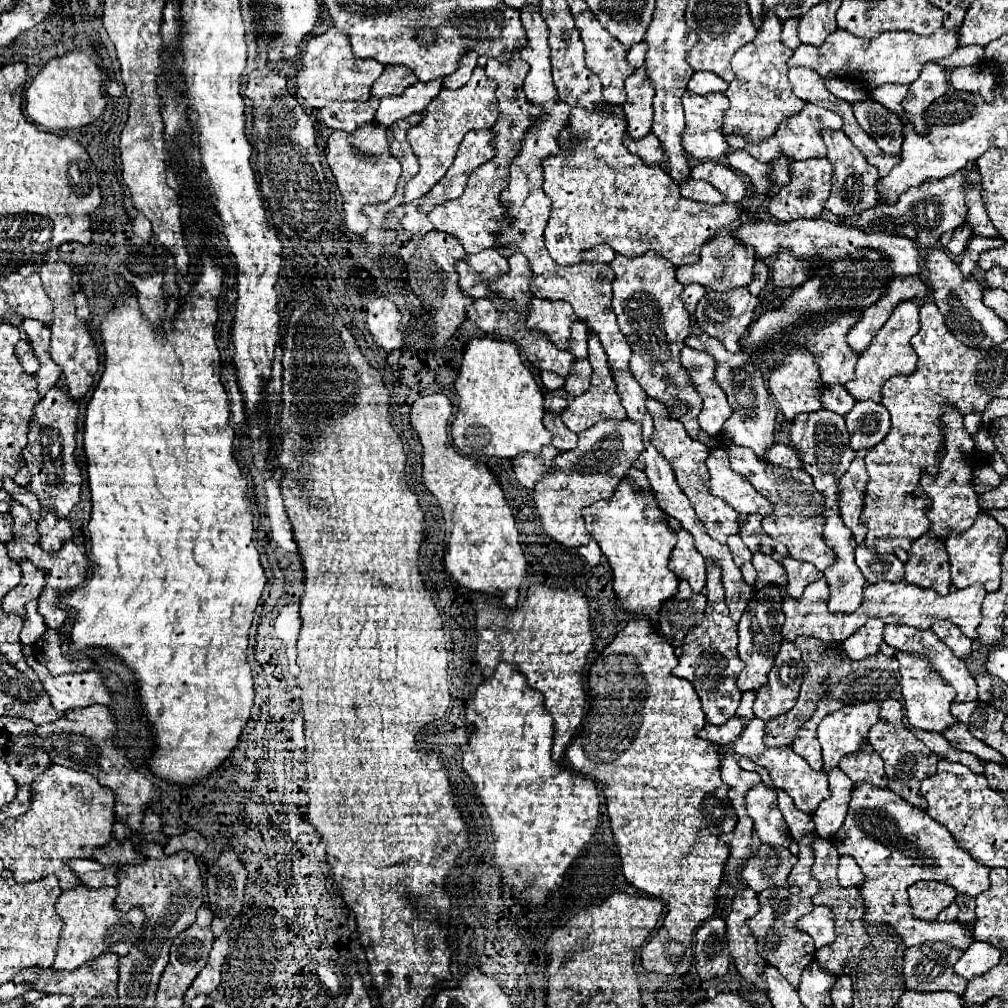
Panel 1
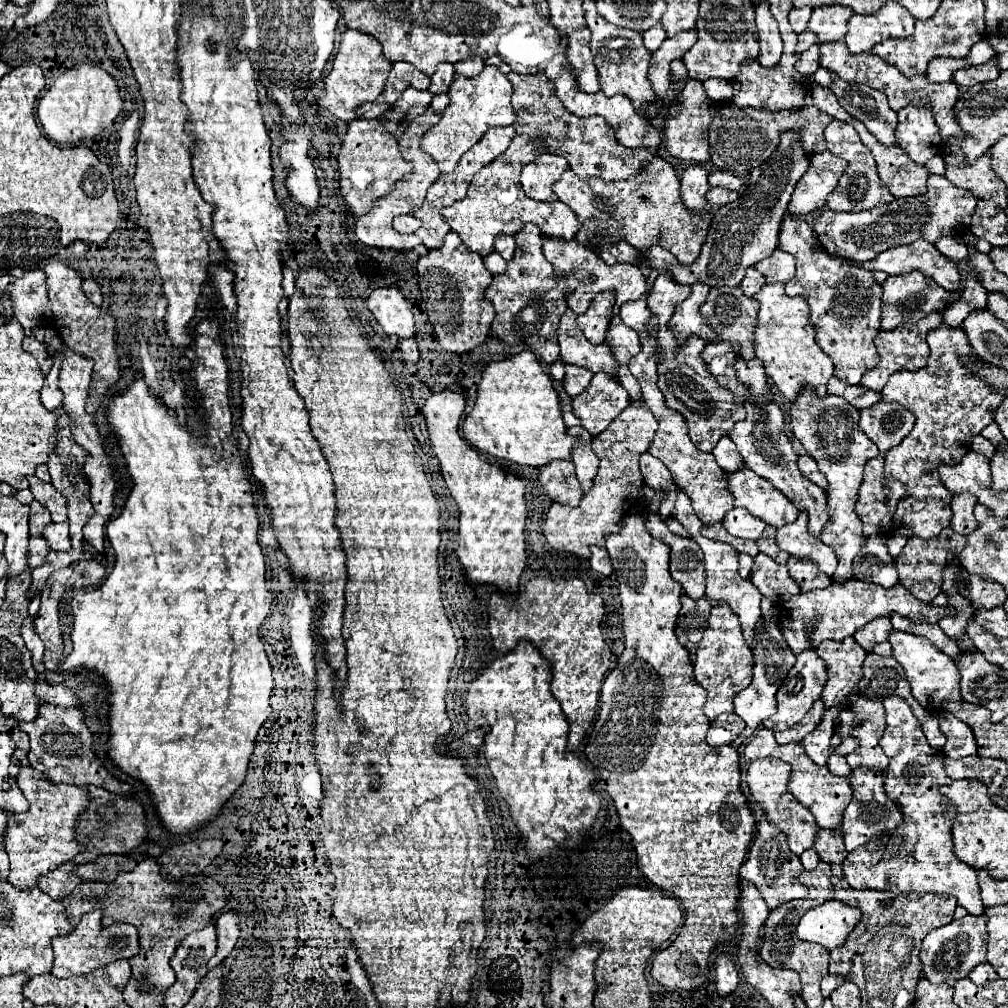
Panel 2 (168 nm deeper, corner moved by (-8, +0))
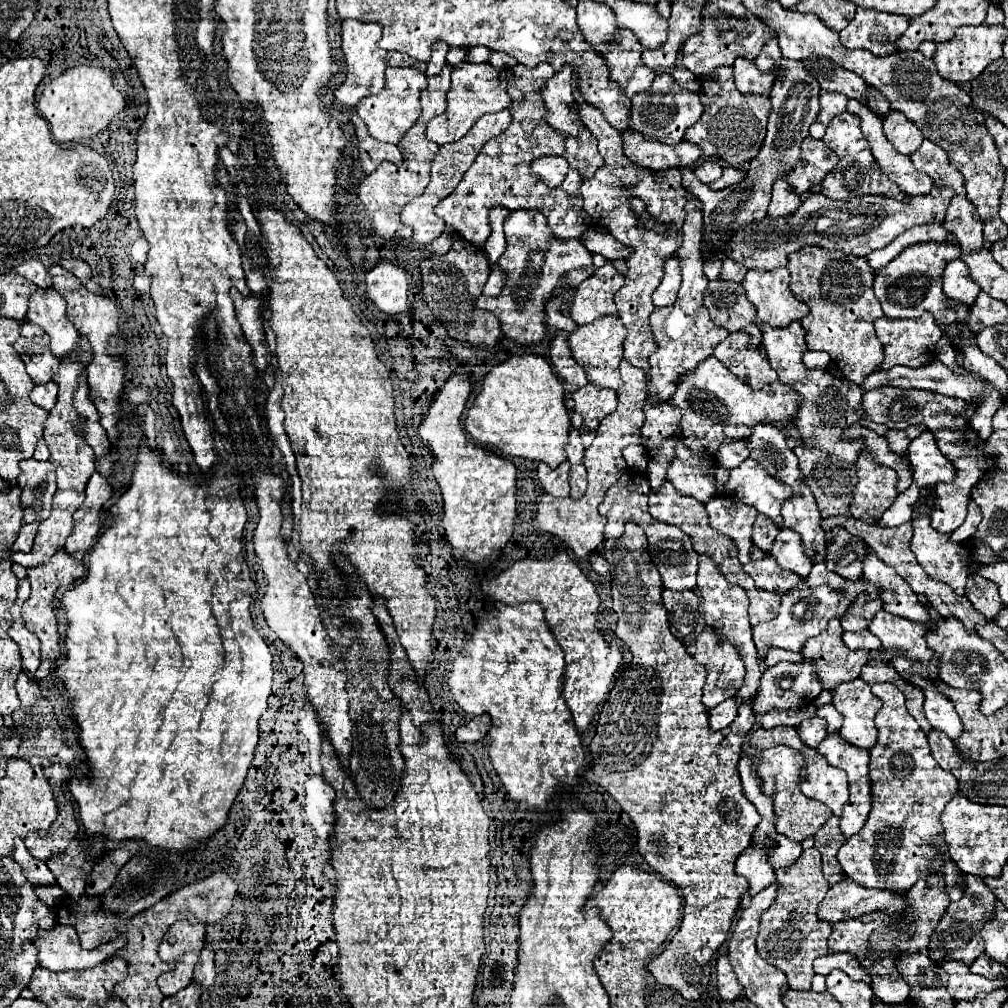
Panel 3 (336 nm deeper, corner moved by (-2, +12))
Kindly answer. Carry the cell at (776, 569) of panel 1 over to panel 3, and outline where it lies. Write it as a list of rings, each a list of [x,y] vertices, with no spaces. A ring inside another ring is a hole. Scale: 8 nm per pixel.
[[[766,557],[766,559],[758,561],[758,563],[754,563],[754,561],[746,563],[744,571],[754,579],[756,589],[774,591],[778,595],[788,593],[790,589],[794,589],[802,581],[792,571],[782,571],[778,567],[778,563],[774,563],[774,559],[770,559],[770,557]]]

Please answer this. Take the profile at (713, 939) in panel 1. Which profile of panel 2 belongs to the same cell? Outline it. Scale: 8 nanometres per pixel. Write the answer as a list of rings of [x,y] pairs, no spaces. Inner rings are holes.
[[[720,955],[714,963],[714,971],[716,971],[716,989],[722,997],[730,995],[738,983],[740,983],[740,977],[738,977],[738,967],[736,963],[726,957],[726,955]]]

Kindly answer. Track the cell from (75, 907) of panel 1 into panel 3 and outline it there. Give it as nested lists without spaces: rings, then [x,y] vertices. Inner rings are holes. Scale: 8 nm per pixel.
[[[56,925],[50,931],[44,931],[44,929],[38,931],[34,945],[40,951],[38,961],[42,967],[50,971],[70,971],[70,969],[82,971],[82,969],[92,969],[94,965],[106,961],[110,955],[122,949],[124,939],[118,937],[94,951],[84,951],[74,927]]]

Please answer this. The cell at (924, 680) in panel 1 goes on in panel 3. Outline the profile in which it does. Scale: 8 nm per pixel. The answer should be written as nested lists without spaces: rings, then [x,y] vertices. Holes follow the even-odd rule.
[[[878,611],[868,627],[882,641],[882,647],[886,649],[900,647],[906,651],[908,659],[920,659],[920,661],[894,661],[892,665],[898,673],[910,671],[922,677],[938,675],[938,663],[932,661],[932,651],[928,649],[924,639],[926,627],[922,623],[912,623],[908,619],[890,615],[888,611]]]

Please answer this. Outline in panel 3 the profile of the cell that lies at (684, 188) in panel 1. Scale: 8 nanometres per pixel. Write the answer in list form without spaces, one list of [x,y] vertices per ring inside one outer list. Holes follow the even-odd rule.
[[[726,167],[726,169],[724,169],[724,173],[722,173],[722,177],[720,177],[718,181],[710,183],[710,187],[712,187],[712,189],[726,189],[726,187],[732,187],[732,185],[740,183],[744,177],[746,177],[746,173],[744,173],[742,169]]]

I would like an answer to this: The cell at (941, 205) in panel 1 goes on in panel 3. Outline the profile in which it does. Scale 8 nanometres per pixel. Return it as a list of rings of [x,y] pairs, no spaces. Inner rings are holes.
[[[934,187],[932,193],[924,197],[910,197],[910,203],[882,195],[866,195],[844,201],[834,201],[822,193],[808,195],[790,217],[764,217],[760,221],[748,221],[734,233],[732,241],[718,247],[718,251],[722,251],[728,259],[734,259],[736,263],[742,263],[746,269],[786,267],[788,255],[806,245],[816,245],[830,251],[838,249],[848,255],[866,257],[870,251],[884,249],[900,233],[914,225],[942,223],[950,203],[950,195],[954,195],[954,191],[946,187]]]

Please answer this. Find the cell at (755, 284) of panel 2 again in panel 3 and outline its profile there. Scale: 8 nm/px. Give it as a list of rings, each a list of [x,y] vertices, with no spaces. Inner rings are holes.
[[[724,259],[724,267],[722,267],[720,277],[722,277],[722,279],[728,279],[728,281],[736,281],[736,283],[740,283],[740,281],[744,279],[746,271],[748,271],[748,269],[746,269],[744,265],[740,265],[740,263],[732,261],[732,259]]]

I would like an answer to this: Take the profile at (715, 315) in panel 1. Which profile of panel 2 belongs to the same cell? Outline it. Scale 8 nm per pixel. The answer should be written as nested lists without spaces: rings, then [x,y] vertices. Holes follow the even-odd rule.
[[[712,287],[706,301],[700,307],[700,313],[708,319],[708,325],[718,333],[722,341],[738,343],[740,357],[752,359],[754,357],[754,327],[758,315],[758,301],[754,297],[746,297],[740,287]]]

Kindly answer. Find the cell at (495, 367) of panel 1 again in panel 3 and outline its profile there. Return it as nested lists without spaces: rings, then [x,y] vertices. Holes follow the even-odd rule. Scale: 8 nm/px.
[[[514,355],[506,363],[492,367],[492,371],[484,379],[482,393],[476,397],[474,405],[466,417],[466,431],[480,443],[494,445],[510,457],[524,457],[532,461],[542,461],[552,469],[566,461],[564,445],[570,433],[570,415],[564,405],[564,385],[554,375],[552,367],[546,359],[538,355]]]

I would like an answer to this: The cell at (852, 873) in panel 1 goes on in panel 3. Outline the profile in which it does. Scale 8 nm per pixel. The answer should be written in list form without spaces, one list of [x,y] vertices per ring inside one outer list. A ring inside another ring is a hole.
[[[874,683],[872,689],[884,703],[874,719],[878,739],[870,749],[872,811],[866,825],[848,837],[836,857],[846,877],[862,887],[908,891],[918,879],[926,879],[930,871],[940,873],[942,863],[950,859],[942,839],[940,815],[958,793],[958,781],[938,767],[930,755],[926,733],[908,713],[902,691],[892,683]]]

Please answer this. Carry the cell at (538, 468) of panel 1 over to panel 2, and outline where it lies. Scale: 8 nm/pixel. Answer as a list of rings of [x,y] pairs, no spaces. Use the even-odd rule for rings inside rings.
[[[570,459],[554,461],[538,469],[538,483],[556,503],[576,507],[582,497],[582,485],[574,473],[574,463]]]

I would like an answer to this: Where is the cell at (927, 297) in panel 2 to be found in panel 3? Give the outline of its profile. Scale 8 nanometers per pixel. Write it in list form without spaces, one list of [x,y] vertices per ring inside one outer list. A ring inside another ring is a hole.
[[[928,241],[906,247],[896,259],[892,259],[884,269],[880,269],[874,279],[874,293],[882,303],[884,313],[894,319],[914,319],[920,317],[924,311],[928,311],[934,315],[938,327],[946,331],[948,325],[958,321],[958,315],[950,307],[942,291],[942,273],[944,267],[958,257],[960,257],[960,247],[948,241],[942,243]]]

